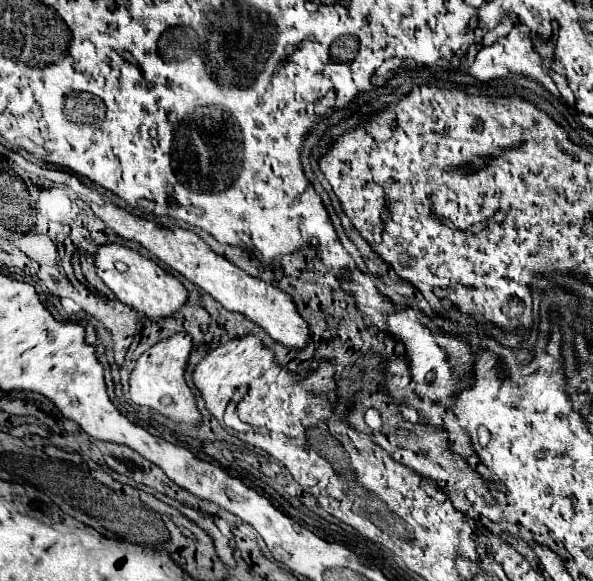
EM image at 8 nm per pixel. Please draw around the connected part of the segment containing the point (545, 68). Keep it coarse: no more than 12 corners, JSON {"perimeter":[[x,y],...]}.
{"perimeter":[[515,23],[505,39],[479,47],[468,73],[479,81],[505,75],[547,89],[547,59]]}

